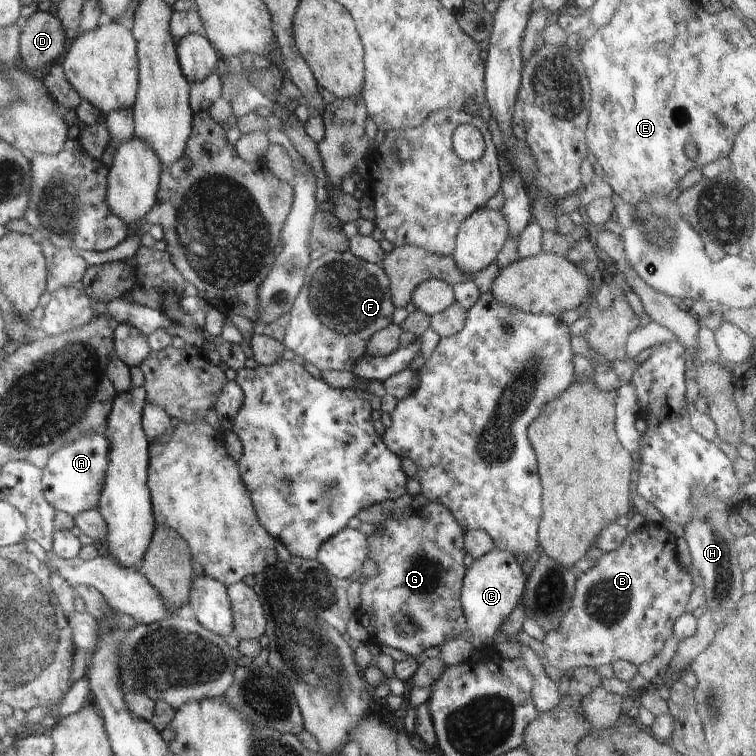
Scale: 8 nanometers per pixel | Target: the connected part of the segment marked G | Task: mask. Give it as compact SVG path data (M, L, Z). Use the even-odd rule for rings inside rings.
M430 502L421 510L410 510L406 514L393 513L379 526L380 532L368 537L370 548L369 558L378 566L378 574L374 578L362 580L360 594L361 606L356 610L355 618L369 632L372 640L380 645L392 646L402 650L404 654L418 656L427 648L436 648L449 640L457 639L463 632L468 631L466 614L460 606L460 593L466 567L464 566L465 531L456 522L454 515L443 504ZM400 618L410 618L414 626L414 634L404 636L400 630Z

